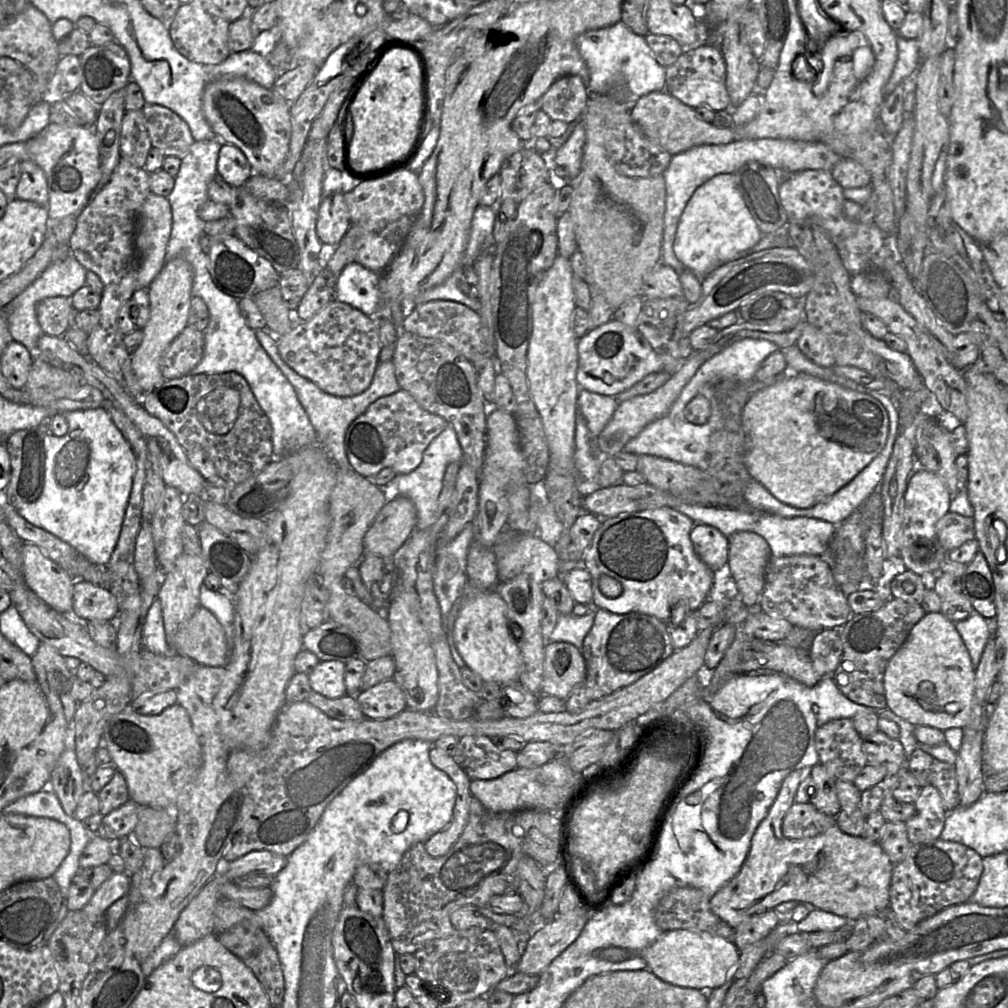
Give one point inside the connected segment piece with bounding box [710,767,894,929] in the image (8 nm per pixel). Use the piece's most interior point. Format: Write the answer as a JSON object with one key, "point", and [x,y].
{"point":[850,876]}

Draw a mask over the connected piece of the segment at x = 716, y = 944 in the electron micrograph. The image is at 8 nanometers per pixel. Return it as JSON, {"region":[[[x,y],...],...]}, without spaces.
{"region":[[[669,930],[653,944],[640,951],[619,947],[596,950],[594,955],[611,962],[621,962],[635,956],[643,958],[647,968],[661,980],[684,988],[710,991],[732,979],[732,970],[737,966],[740,951],[734,942],[700,930]]]}

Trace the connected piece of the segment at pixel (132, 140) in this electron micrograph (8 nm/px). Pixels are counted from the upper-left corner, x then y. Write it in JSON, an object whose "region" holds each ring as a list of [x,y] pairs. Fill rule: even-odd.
{"region":[[[143,109],[126,111],[120,134],[121,158],[136,167],[144,168],[151,148]]]}

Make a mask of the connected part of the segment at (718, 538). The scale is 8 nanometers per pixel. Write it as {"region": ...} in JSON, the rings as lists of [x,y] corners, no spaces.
{"region":[[[696,523],[691,529],[690,539],[695,553],[713,572],[728,562],[728,537],[717,528]]]}

